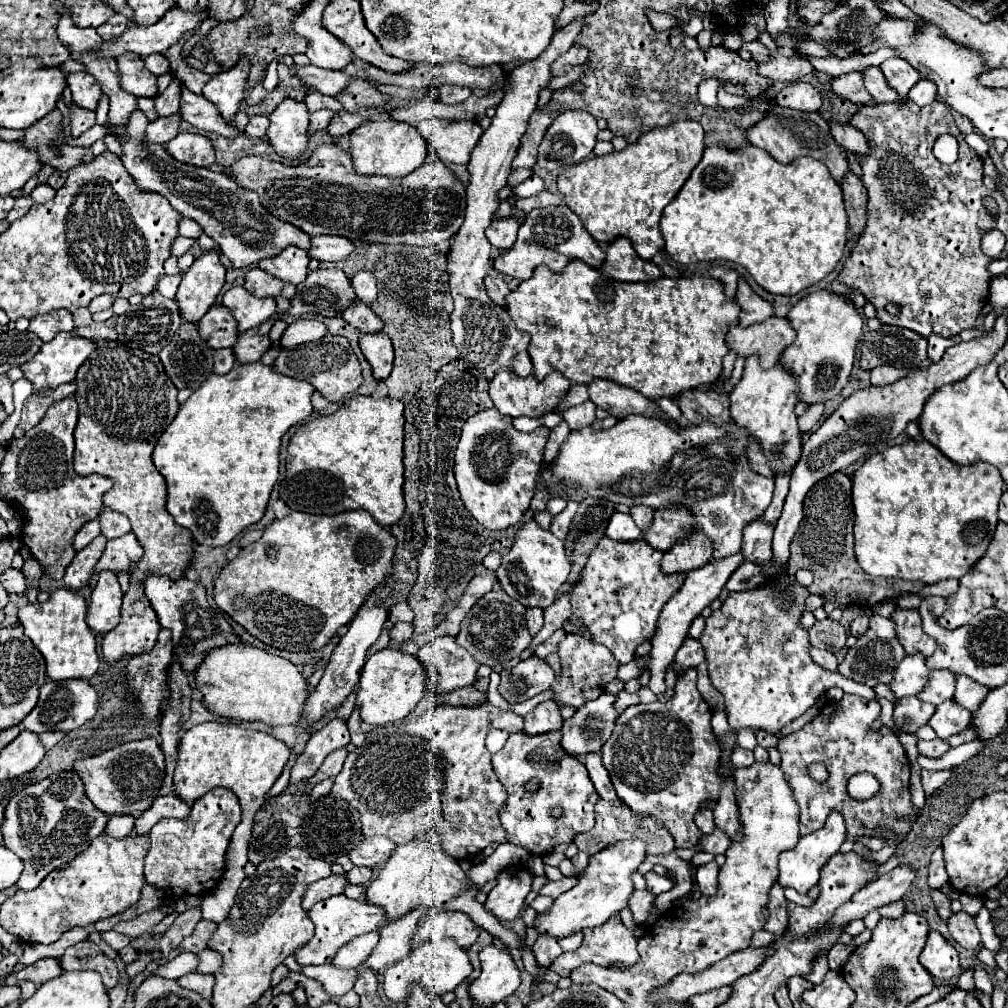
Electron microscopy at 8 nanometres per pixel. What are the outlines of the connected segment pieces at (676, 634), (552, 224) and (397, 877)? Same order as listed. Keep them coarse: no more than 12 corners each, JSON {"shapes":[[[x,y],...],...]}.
{"shapes":[[[711,560],[685,576],[665,604],[649,650],[649,684],[665,692],[665,672],[693,618],[743,562]],[[567,206],[531,212],[531,238],[517,240],[495,270],[527,280],[541,264],[591,268],[605,252]],[[437,834],[397,846],[369,884],[387,922],[421,906],[461,910],[523,948],[475,900]]]}

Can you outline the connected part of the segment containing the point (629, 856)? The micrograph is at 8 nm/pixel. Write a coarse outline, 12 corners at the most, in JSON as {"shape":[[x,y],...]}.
{"shape":[[645,842],[589,858],[579,882],[533,922],[561,940],[627,906]]}

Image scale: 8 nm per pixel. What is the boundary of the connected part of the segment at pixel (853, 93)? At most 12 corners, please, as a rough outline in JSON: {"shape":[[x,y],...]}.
{"shape":[[863,72],[833,78],[831,90],[853,104],[871,104]]}

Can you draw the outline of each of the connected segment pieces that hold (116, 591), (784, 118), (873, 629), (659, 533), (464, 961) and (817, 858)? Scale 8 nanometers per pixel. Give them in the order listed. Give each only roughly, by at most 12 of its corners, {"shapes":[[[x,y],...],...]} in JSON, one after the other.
{"shapes":[[[101,572],[85,622],[105,634],[119,622],[123,592]],[[779,108],[747,138],[779,162],[811,156],[835,182],[849,172],[817,112]],[[871,616],[837,672],[889,684],[905,650],[891,618]],[[657,508],[641,534],[667,552],[697,528],[685,508]],[[443,938],[385,970],[391,1002],[421,984],[441,998],[473,972],[467,952]],[[845,822],[825,826],[779,856],[779,884],[807,894],[845,842]]]}

